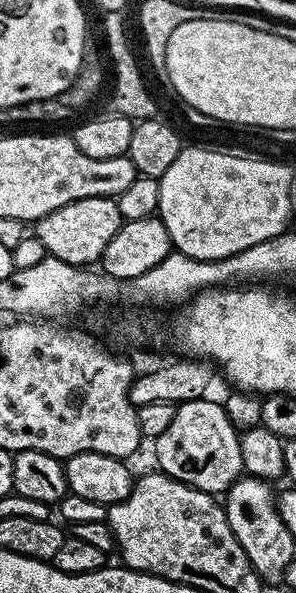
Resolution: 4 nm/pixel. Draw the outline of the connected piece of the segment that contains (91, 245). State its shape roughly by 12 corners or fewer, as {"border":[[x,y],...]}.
{"border":[[116,199],[71,202],[36,221],[48,255],[100,261],[122,223]]}

